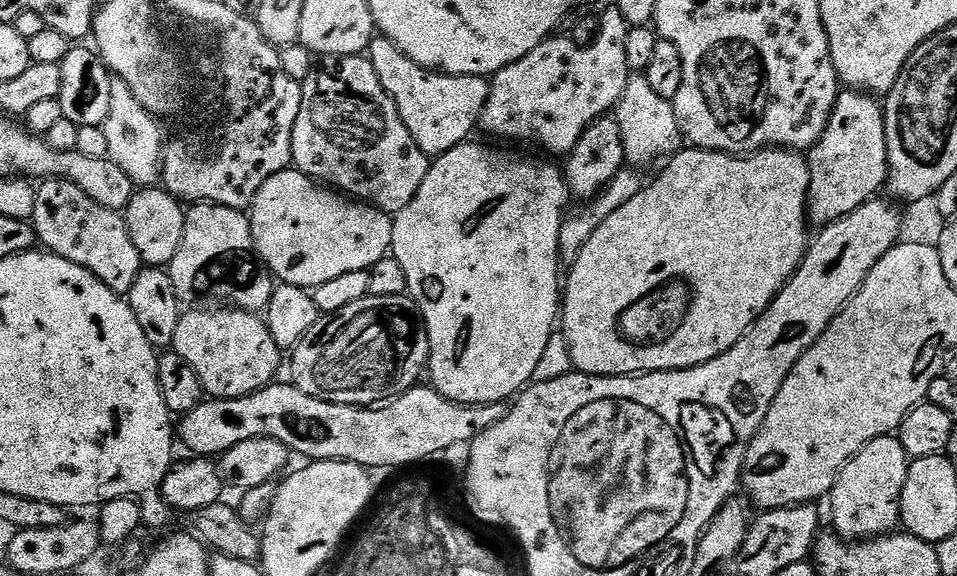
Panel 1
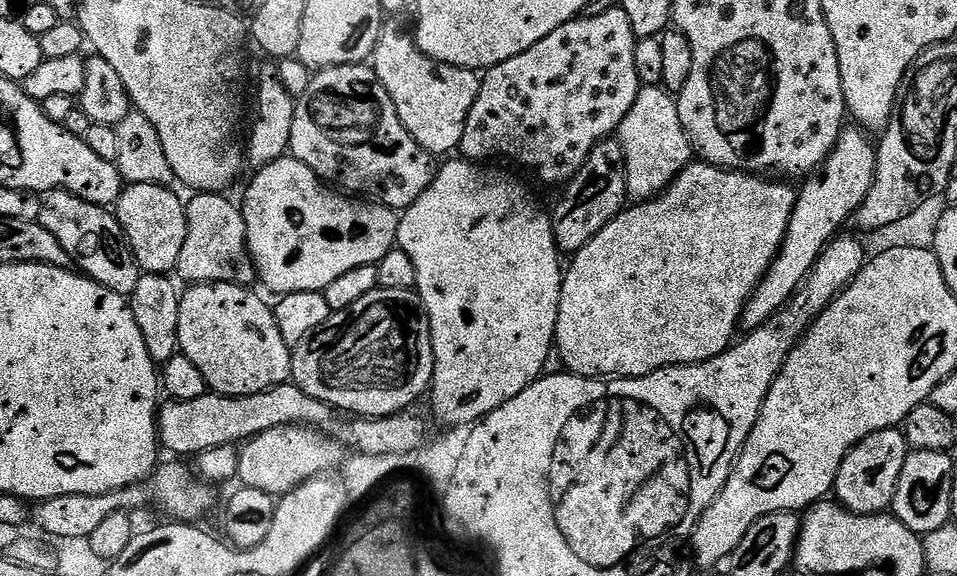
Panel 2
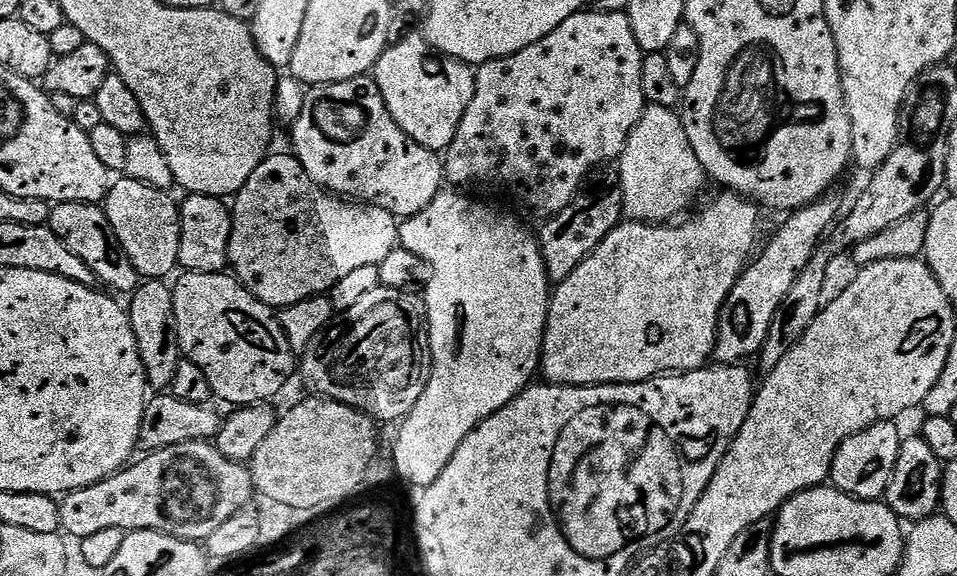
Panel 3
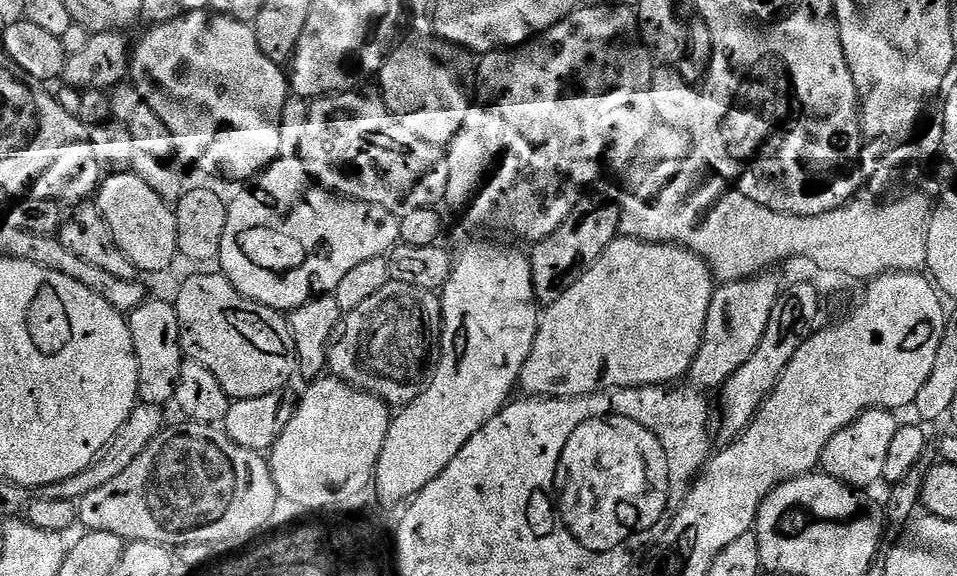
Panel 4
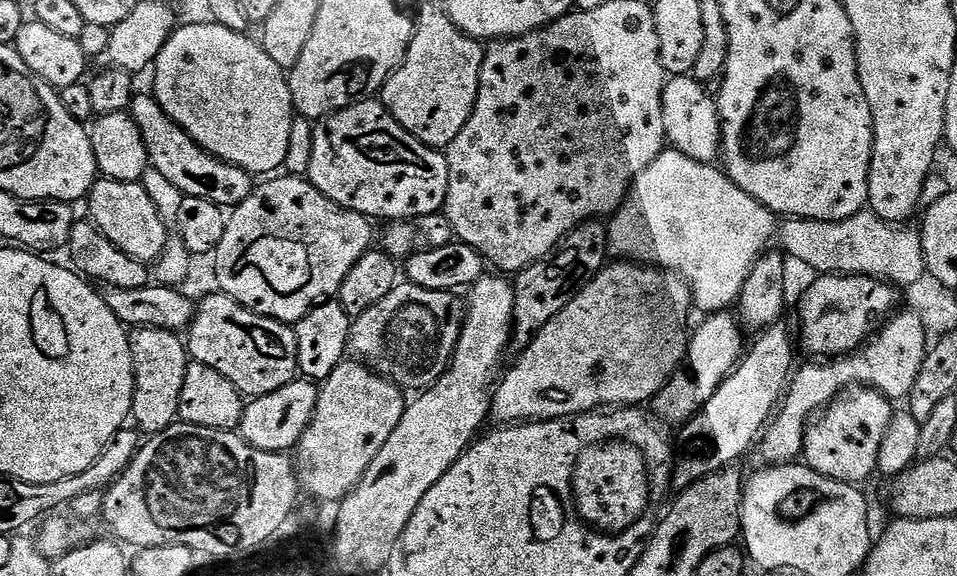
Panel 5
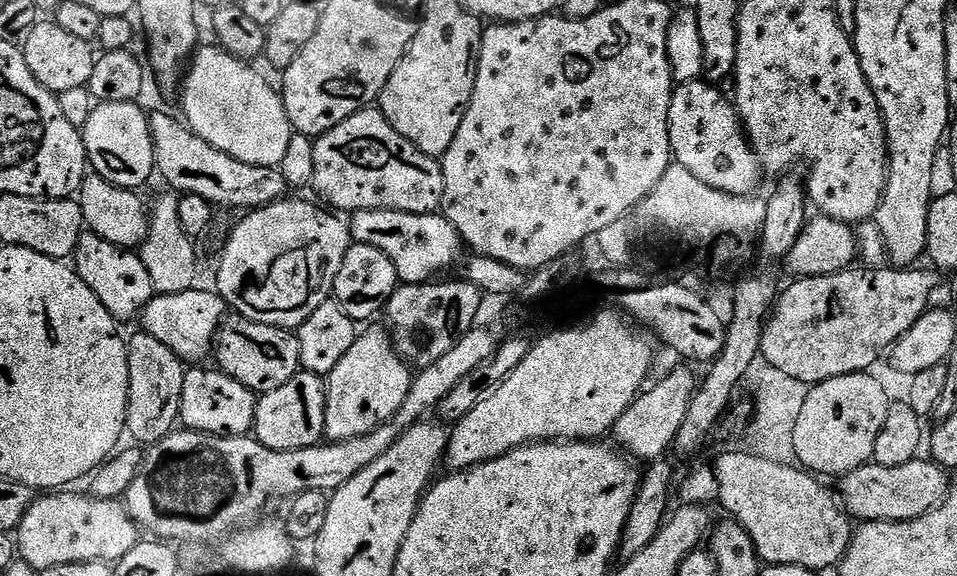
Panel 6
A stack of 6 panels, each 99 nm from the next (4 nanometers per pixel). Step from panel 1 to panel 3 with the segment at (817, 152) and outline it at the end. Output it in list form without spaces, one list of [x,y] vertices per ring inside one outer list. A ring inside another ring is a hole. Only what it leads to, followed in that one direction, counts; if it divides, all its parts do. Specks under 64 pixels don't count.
[[[832,194],[825,195],[804,208],[795,209],[789,215],[792,217],[777,230],[776,237],[765,246],[764,253],[757,260],[755,257],[745,267],[734,290],[730,290],[723,310],[720,311],[714,356],[721,365],[739,365],[747,356],[755,357],[764,347],[774,314],[782,306],[786,294],[790,294],[794,278],[802,274],[802,266],[810,262],[810,258],[825,239],[826,233],[837,223],[841,212],[842,207],[840,208],[839,202]]]

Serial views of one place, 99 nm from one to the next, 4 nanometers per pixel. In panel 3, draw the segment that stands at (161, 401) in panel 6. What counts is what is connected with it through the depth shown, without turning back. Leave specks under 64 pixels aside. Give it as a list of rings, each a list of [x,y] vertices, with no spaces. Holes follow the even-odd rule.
[[[145,279],[131,293],[131,296],[132,305],[129,303],[126,311],[132,323],[134,338],[138,342],[138,350],[142,358],[142,366],[146,370],[148,383],[156,390],[171,389],[174,374],[182,359],[171,287],[164,280]]]

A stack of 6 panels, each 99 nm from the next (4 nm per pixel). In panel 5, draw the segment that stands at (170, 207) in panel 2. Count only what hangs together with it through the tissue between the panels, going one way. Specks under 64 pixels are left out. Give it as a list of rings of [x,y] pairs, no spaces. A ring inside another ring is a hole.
[[[97,179],[92,191],[86,197],[87,215],[100,232],[118,250],[125,252],[130,258],[139,260],[148,266],[159,260],[170,235],[170,229],[164,225],[154,202],[150,202],[150,194],[146,194],[143,183],[131,180]]]

